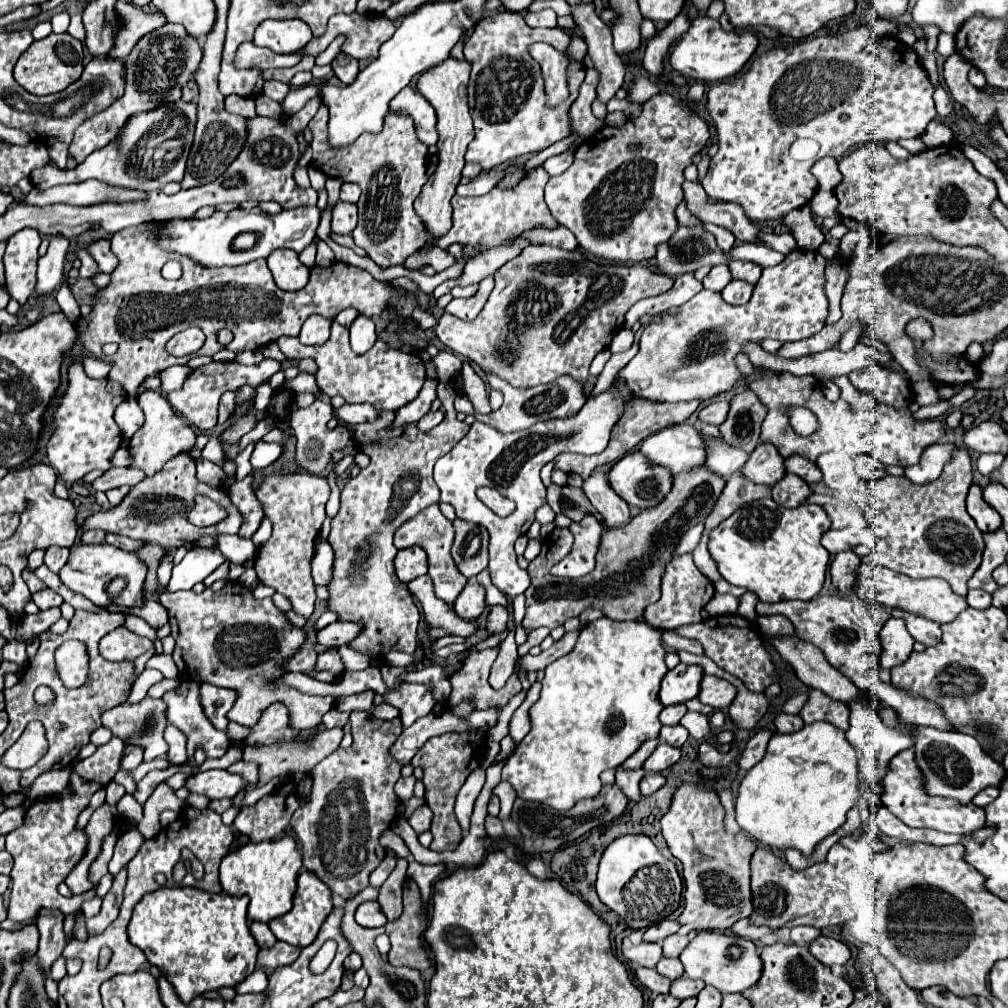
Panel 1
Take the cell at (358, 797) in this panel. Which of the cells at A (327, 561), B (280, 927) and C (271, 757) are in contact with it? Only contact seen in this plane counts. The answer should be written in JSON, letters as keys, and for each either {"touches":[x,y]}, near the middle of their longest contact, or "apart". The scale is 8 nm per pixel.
{"A":"apart","B":{"touches":[319,879]},"C":{"touches":[323,759]}}

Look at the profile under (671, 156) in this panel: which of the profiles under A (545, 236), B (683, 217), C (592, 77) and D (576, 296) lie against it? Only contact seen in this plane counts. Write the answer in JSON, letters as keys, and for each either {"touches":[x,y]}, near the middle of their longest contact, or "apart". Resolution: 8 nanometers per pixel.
{"A":{"touches":[571,232]},"B":{"touches":[675,213]},"C":{"touches":[597,131]},"D":{"touches":[623,263]}}

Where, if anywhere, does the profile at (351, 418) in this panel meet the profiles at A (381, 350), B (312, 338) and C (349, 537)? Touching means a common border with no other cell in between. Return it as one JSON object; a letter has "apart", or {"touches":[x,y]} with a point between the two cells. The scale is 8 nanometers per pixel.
{"A":{"touches":[364,403]},"B":"apart","C":{"touches":[364,422]}}

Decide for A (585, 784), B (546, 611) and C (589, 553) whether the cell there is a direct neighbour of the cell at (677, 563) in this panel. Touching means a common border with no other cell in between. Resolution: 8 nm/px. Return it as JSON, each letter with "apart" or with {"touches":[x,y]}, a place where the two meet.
{"A":{"touches":[653,626]},"B":{"touches":[660,587]},"C":"apart"}

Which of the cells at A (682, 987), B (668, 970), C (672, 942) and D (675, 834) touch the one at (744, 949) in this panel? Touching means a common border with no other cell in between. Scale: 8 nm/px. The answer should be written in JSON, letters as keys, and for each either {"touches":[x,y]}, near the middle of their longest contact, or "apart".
{"A":{"touches":[695,979]},"B":{"touches":[682,965]},"C":{"touches":[683,949]},"D":{"touches":[714,930]}}

